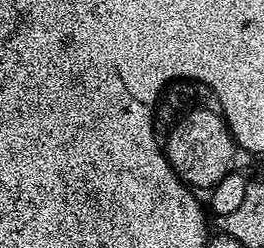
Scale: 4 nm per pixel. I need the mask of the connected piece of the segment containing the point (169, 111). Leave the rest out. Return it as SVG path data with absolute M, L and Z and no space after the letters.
M173 72L173 76L165 76L153 92L153 104L149 104L149 136L153 140L153 149L157 151L161 170L168 170L171 177L171 186L176 186L178 190L187 190L190 194L197 194L202 191L200 186L194 184L192 180L184 179L178 167L173 166L172 157L167 153L167 143L172 139L172 133L180 128L183 118L187 112L207 111L209 115L216 115L226 122L226 133L235 144L241 140L237 132L233 132L233 120L229 120L229 112L225 109L225 100L221 100L221 92L209 84L209 80L201 80L201 76L189 76L189 72Z

